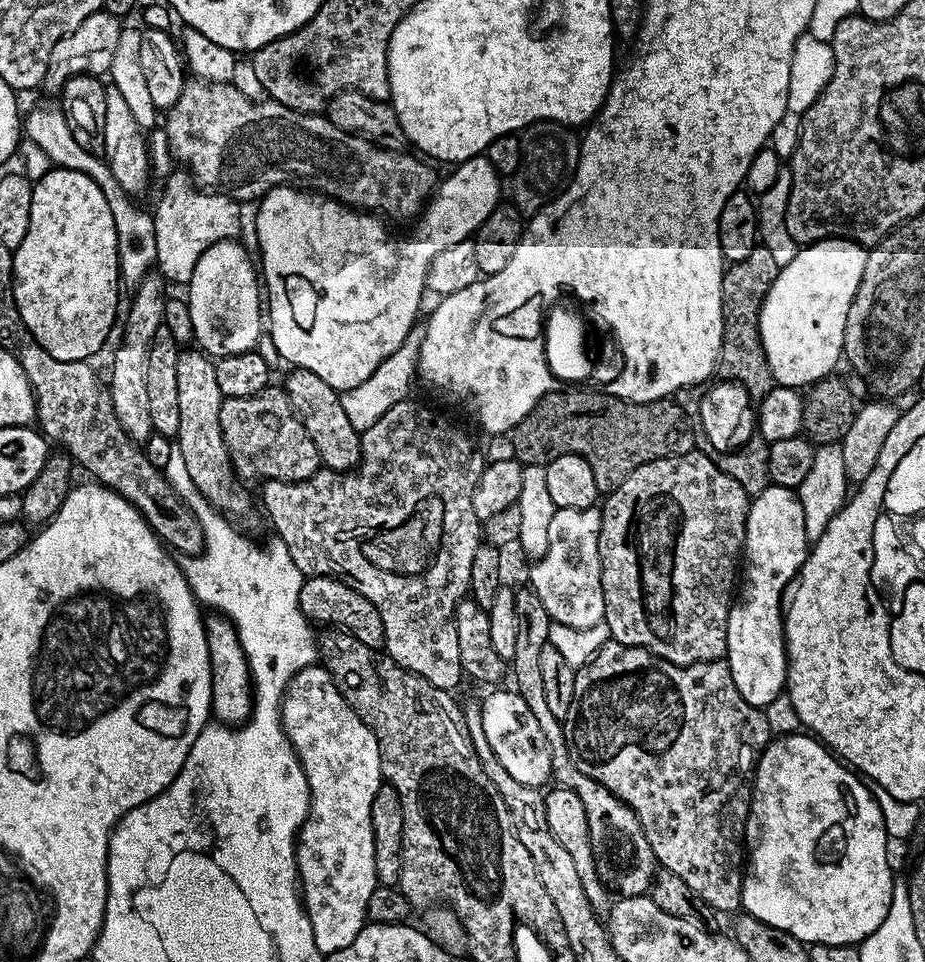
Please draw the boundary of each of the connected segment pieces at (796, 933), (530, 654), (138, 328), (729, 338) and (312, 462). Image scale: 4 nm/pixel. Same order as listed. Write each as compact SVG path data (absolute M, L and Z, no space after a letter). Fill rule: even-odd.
M777 735L756 764L747 827L760 829L750 840L740 903L747 915L786 930L803 944L856 946L882 926L890 906L894 879L888 861L890 837L871 787L815 736L803 735Z
M523 586L515 589L516 597L514 606L518 614L518 647L514 650L514 658L510 661L510 676L516 679L514 691L518 693L530 706L530 714L538 718L538 726L542 726L542 734L546 734L546 742L552 747L552 780L559 787L574 790L578 798L582 798L582 806L586 810L586 822L590 830L590 842L592 843L592 853L596 856L596 868L600 871L600 879L613 893L621 897L642 896L651 889L653 876L628 876L636 870L640 864L636 846L630 842L628 834L620 826L638 826L636 836L643 838L644 831L634 814L634 810L628 804L623 804L618 797L606 786L594 782L574 762L568 753L568 746L564 743L564 730L562 721L554 718L550 714L550 706L546 702L546 689L542 683L542 646L546 646L550 626L554 621L546 614L546 606L542 606L542 598L532 591L531 587Z
M152 270L135 285L132 305L128 308L128 321L124 324L124 337L112 356L112 377L106 380L106 391L112 399L114 414L118 414L118 422L122 422L122 430L126 430L129 440L145 442L154 436L152 419L150 418L150 397L146 390L146 362L152 339L164 322L164 301L166 299L166 281L159 271Z
M757 246L750 250L747 258L729 263L720 283L724 329L720 343L718 372L725 381L736 381L741 384L748 391L752 402L760 401L766 394L770 394L774 387L770 362L766 358L766 350L760 337L760 311L781 267L781 264L774 262L770 250Z
M269 386L250 398L225 398L220 407L222 434L232 469L241 481L281 480L287 484L308 480L319 472L320 455L306 434L306 426L290 406L283 387Z

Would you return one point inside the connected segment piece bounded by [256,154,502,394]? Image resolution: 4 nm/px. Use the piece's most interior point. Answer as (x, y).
(341, 293)

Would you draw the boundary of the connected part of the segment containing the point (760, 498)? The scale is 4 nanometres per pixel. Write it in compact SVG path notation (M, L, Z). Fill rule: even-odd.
M769 483L766 490L762 490L757 496L751 497L748 506L748 521L746 522L746 534L744 535L743 555L746 557L746 567L742 572L742 588L744 584L744 593L739 593L738 599L733 603L732 609L728 611L728 651L726 659L730 666L730 674L734 674L734 686L738 686L738 694L742 694L742 698L746 698L746 702L750 702L750 706L761 710L767 709L767 704L772 704L776 699L781 699L782 693L786 688L788 678L788 654L784 651L784 618L782 615L782 605L784 602L784 587L789 582L795 580L796 573L799 572L804 564L804 559L808 557L810 551L810 541L806 538L806 518L802 518L802 502L799 495L793 489L783 488L780 485Z

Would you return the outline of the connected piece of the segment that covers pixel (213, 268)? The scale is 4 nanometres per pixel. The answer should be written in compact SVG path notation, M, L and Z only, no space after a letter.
M230 239L210 246L210 250L198 258L198 266L194 266L194 274L187 282L187 287L192 288L188 309L190 322L194 326L194 340L212 358L251 352L259 345L256 343L260 340L260 324L262 328L262 284L253 257L251 260L247 250L236 243L240 242Z

